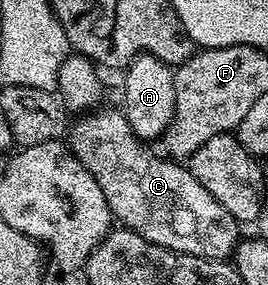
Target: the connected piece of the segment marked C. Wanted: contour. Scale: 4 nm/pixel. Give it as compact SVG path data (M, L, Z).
M98 110L96 113L93 113L98 113L98 115L93 115L90 119L83 120L82 123L74 129L73 139L71 138L71 151L77 156L81 164L93 174L95 181L99 181L99 189L103 189L103 197L107 197L107 205L109 206L109 211L113 214L114 220L116 220L122 228L129 228L130 231L134 231L140 235L140 237L146 238L147 241L154 242L155 245L165 246L169 250L198 255L201 258L228 260L239 247L239 238L237 239L239 224L237 219L233 217L219 201L215 201L215 197L211 197L211 193L207 193L207 189L203 189L203 185L199 185L197 178L189 172L188 166L182 165L180 162L174 161L168 157L153 154L152 150L134 135L131 125L125 120L124 114L122 114L120 110L100 111L101 110Z

